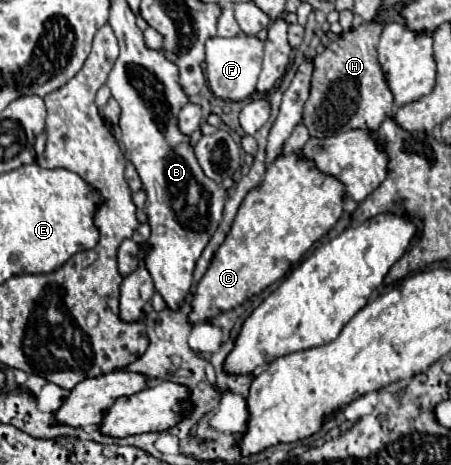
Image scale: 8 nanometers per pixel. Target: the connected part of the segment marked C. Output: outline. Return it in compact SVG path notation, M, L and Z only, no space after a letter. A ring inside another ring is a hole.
M299 152L281 156L269 164L263 182L241 202L225 242L199 280L191 302L189 324L205 324L281 280L335 226L343 214L343 200L343 184L319 172Z

